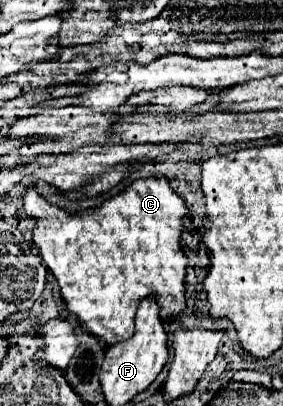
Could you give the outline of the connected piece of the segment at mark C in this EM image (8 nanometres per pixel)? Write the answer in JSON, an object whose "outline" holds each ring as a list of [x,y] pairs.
{"outline":[[[146,178],[130,184],[122,194],[106,200],[100,208],[84,214],[70,216],[62,208],[50,206],[34,188],[24,194],[26,214],[34,214],[34,246],[38,248],[48,270],[56,276],[66,308],[86,326],[88,334],[96,336],[106,346],[118,344],[132,338],[134,314],[138,304],[154,296],[160,306],[160,318],[164,322],[178,320],[186,308],[184,300],[184,276],[186,276],[186,254],[182,246],[182,220],[190,216],[184,200],[170,188],[166,178]]]}

